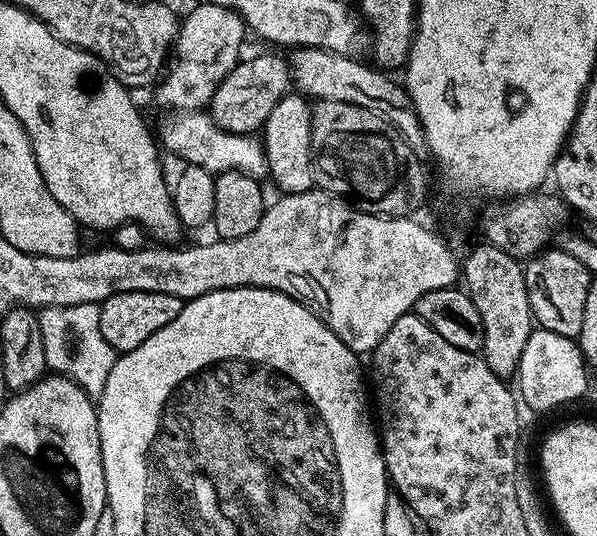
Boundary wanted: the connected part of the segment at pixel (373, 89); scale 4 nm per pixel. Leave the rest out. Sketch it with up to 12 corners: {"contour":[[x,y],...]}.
{"contour":[[349,54],[290,55],[311,100],[369,108],[420,160],[423,125],[402,81]]}

